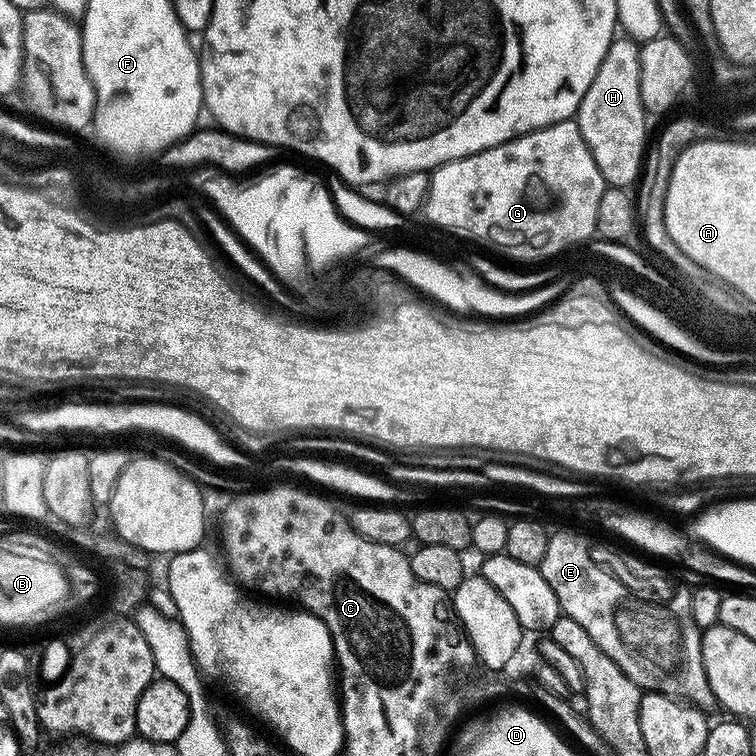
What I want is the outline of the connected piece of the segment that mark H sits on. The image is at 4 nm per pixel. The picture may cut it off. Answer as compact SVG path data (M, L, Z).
M613 39L608 47L606 58L602 58L594 74L594 82L590 82L574 117L578 130L602 174L605 185L613 188L631 189L633 187L632 183L640 176L640 163L644 160L644 143L648 140L649 117L644 111L644 103L640 94L640 50L641 45L635 40Z

